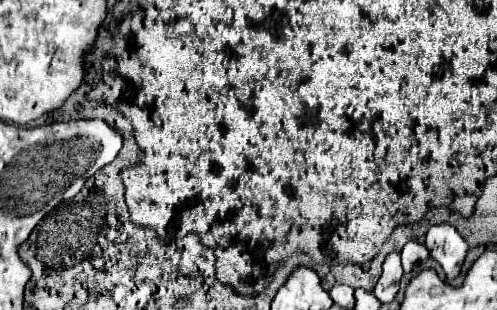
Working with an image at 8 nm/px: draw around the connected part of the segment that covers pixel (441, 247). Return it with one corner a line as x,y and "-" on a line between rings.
446,223
430,227
430,231
426,233
426,247
432,259
436,259
444,269
446,279
452,281
460,275
462,263
468,251
468,243
462,239
456,227

